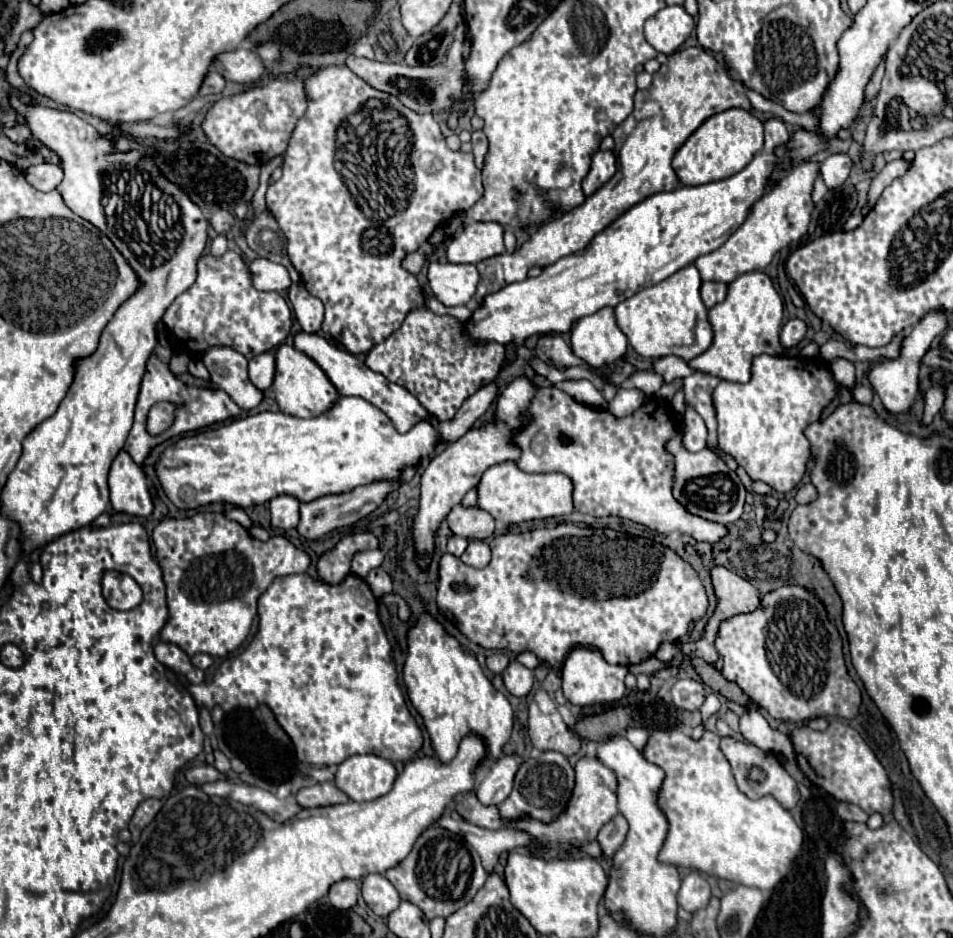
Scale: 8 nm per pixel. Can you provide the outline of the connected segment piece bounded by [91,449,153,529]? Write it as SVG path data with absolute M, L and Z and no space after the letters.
M125 449L119 451L119 455L111 465L109 489L111 489L111 511L99 515L91 523L95 529L109 527L111 513L129 513L129 515L147 517L153 511L145 473L141 471L141 467L133 463L131 455Z

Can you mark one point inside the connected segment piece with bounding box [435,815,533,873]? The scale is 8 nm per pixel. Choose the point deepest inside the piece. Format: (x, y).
(489, 844)

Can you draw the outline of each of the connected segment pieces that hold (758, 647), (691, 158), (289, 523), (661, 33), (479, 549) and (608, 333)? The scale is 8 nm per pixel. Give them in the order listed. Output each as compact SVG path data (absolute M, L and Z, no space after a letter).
M801 585L779 587L763 595L755 611L739 613L731 619L725 619L719 625L715 637L715 649L723 657L721 673L729 681L737 683L743 689L743 693L759 709L765 709L771 717L811 721L815 717L853 719L859 713L861 691L847 673L843 659L843 645L837 627L829 621L823 601L807 587Z
M747 109L721 111L699 125L699 129L677 149L673 169L683 185L703 185L739 173L763 149L763 123Z
M277 495L269 503L271 511L271 525L275 529L293 529L299 523L299 499L293 495Z
M671 5L671 7L661 9L651 19L647 19L645 39L659 53L671 55L691 35L693 27L695 27L695 21L683 7L681 5Z
M469 541L469 547L465 549L465 553L461 555L461 561L465 565L471 565L471 567L487 567L489 561L491 561L491 549L485 541Z
M605 307L589 317L581 317L571 329L571 349L589 367L613 365L627 351L627 337L615 323L615 313Z

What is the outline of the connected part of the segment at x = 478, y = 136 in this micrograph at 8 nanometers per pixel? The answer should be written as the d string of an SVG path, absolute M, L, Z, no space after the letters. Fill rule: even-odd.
M473 131L471 145L473 145L473 155L475 155L475 165L477 165L477 169L483 169L485 155L487 155L487 151L489 151L487 135L485 135L483 131Z

